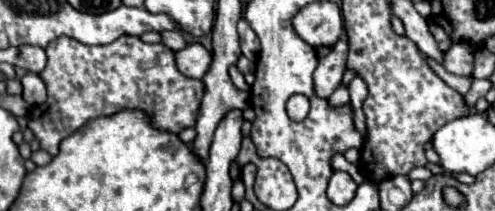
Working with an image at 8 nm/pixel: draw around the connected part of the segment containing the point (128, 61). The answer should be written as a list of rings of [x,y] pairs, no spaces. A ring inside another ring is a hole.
[[[60,36],[56,42],[50,42],[46,48],[48,64],[38,74],[44,84],[48,98],[46,102],[32,106],[28,114],[28,128],[34,132],[40,148],[46,150],[50,156],[58,154],[58,144],[82,128],[86,122],[98,116],[110,116],[124,108],[140,108],[152,116],[152,122],[160,130],[168,132],[182,132],[184,128],[192,128],[196,124],[196,116],[200,110],[200,102],[204,96],[204,82],[188,78],[180,74],[176,68],[176,52],[164,44],[146,44],[138,36],[120,36],[116,42],[106,46],[84,46],[74,38]]]

